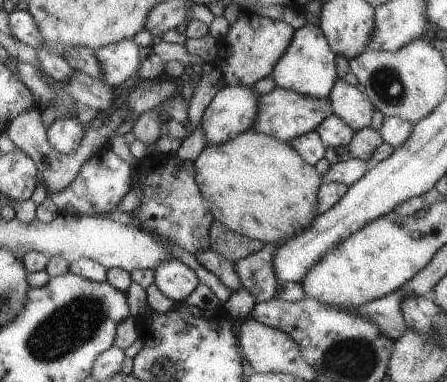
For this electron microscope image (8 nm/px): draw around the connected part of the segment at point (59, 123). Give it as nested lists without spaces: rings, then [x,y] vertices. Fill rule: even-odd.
[[[76,117],[60,118],[47,127],[47,139],[54,150],[62,154],[70,154],[78,150],[85,131]]]

